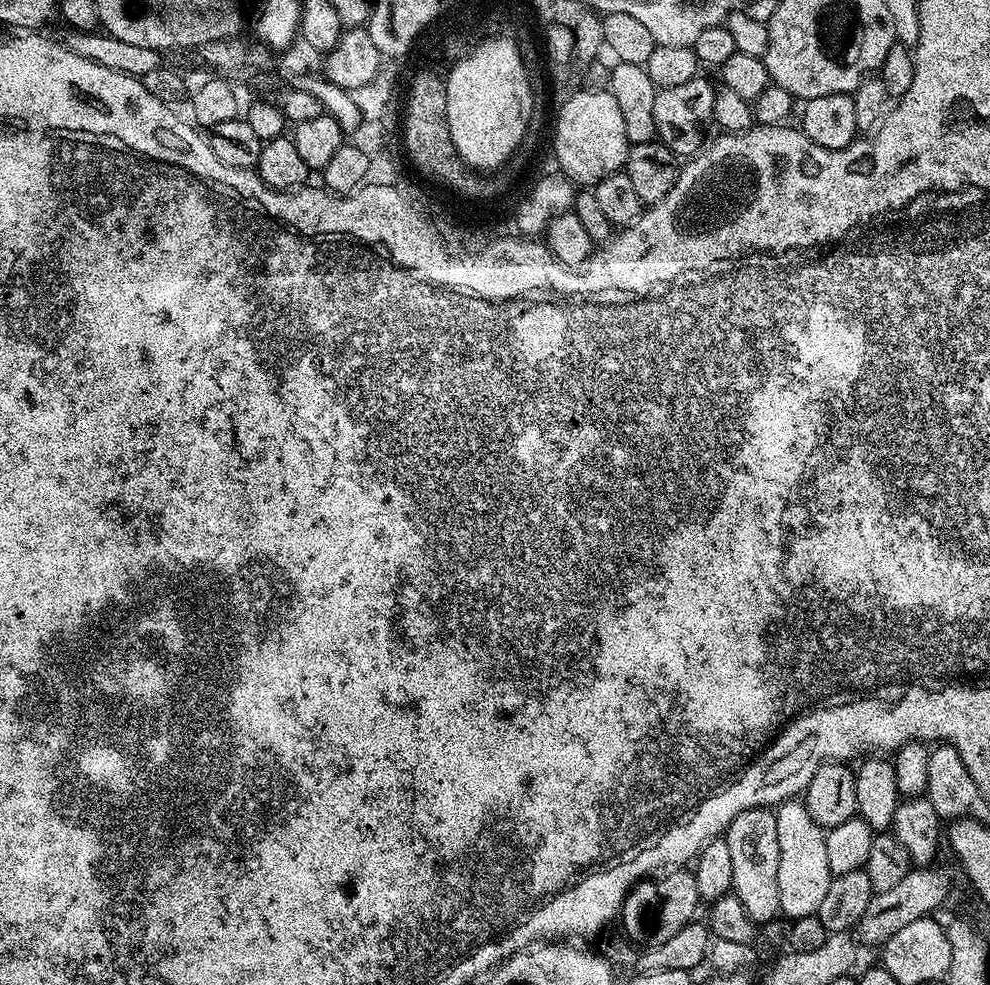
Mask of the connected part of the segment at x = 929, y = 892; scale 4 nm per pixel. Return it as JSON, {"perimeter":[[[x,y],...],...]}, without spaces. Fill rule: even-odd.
{"perimeter":[[[916,866],[908,871],[906,878],[901,878],[891,888],[882,890],[870,896],[869,905],[866,906],[865,913],[862,914],[858,925],[858,940],[861,945],[869,944],[870,947],[879,949],[898,930],[910,926],[910,922],[931,917],[935,908],[940,908],[949,899],[954,883],[953,877],[948,877],[948,872],[944,868],[937,866]]]}

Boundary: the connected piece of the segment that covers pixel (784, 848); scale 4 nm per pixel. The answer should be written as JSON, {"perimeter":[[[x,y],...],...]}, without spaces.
{"perimeter":[[[799,799],[785,800],[775,809],[778,822],[778,902],[789,921],[817,915],[833,879],[826,862],[826,832],[810,818],[810,810]]]}

